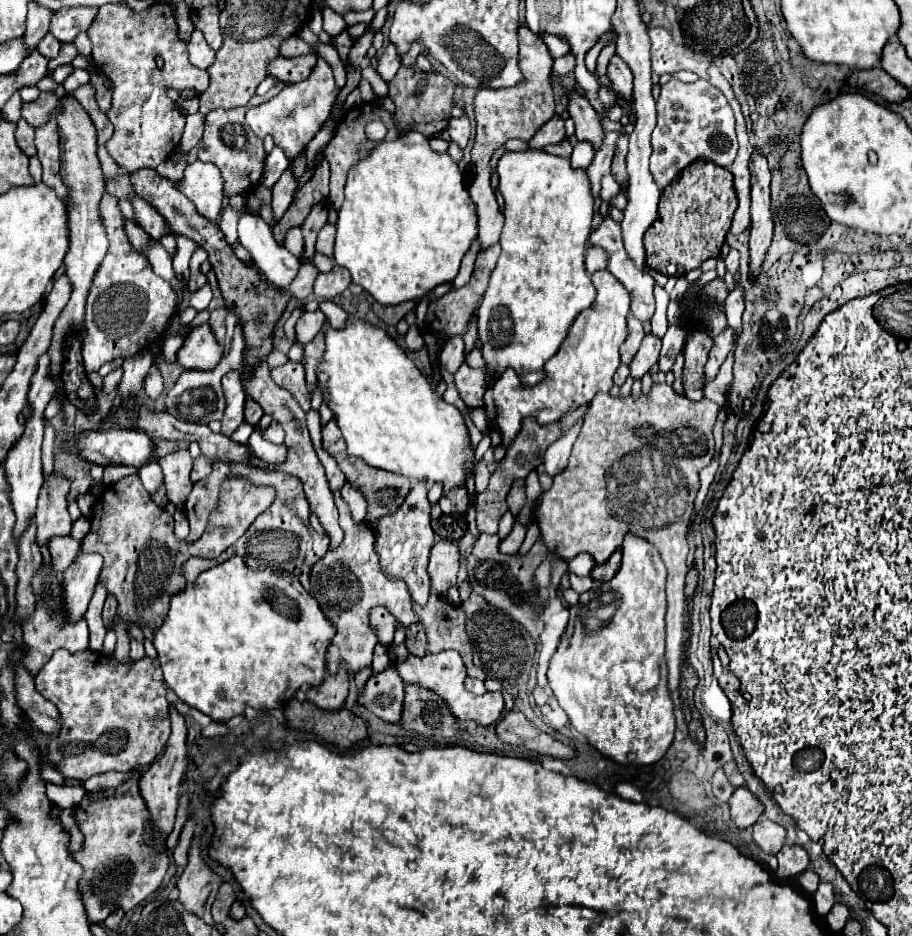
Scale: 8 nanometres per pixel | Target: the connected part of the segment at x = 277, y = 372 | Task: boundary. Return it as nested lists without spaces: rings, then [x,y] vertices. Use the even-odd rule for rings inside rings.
[[[287,362],[285,366],[273,368],[271,370],[273,380],[277,382],[277,386],[289,390],[293,394],[293,398],[299,402],[299,406],[307,412],[309,410],[309,394],[307,394],[307,386],[305,386],[305,372],[303,372],[303,364],[295,364],[295,362]]]

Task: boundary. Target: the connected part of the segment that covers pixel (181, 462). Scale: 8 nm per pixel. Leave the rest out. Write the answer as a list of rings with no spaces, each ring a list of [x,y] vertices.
[[[181,448],[173,454],[167,454],[163,458],[159,458],[159,466],[163,468],[163,476],[165,476],[165,486],[167,486],[167,496],[175,506],[183,506],[185,498],[189,496],[193,482],[189,478],[191,474],[191,466],[193,466],[193,458],[189,454],[187,448]]]

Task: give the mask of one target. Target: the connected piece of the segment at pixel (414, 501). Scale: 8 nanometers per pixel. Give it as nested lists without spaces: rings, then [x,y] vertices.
[[[415,482],[411,492],[407,494],[405,502],[385,518],[379,518],[373,524],[375,532],[375,550],[381,556],[381,566],[389,576],[401,578],[407,582],[413,602],[425,604],[431,594],[431,582],[427,574],[427,562],[429,562],[429,550],[435,544],[435,534],[431,530],[431,504],[427,500],[427,482]]]

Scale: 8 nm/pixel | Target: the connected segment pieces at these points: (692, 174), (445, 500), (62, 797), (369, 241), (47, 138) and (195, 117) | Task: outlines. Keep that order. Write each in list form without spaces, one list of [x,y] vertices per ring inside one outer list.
[[[705,160],[689,164],[679,178],[663,190],[659,216],[645,232],[647,268],[667,274],[667,266],[675,264],[677,274],[687,274],[689,270],[699,268],[707,258],[717,258],[735,210],[737,198],[731,172]]]
[[[457,486],[453,490],[449,490],[447,494],[441,496],[439,506],[443,510],[443,514],[465,514],[467,506],[469,506],[469,494],[465,486]]]
[[[47,784],[47,798],[62,809],[73,808],[85,796],[83,786],[55,786]]]
[[[411,132],[393,142],[379,142],[369,156],[349,170],[333,256],[339,266],[351,272],[353,282],[371,292],[381,304],[399,304],[423,298],[435,286],[451,282],[475,236],[475,204],[469,198],[457,164],[449,154],[433,152],[423,134]]]
[[[57,106],[51,120],[35,130],[35,146],[37,146],[37,158],[41,160],[43,166],[43,182],[51,190],[55,190],[55,194],[63,200],[63,196],[67,196],[67,188],[59,176],[59,136],[55,122],[59,110],[61,108]]]
[[[201,112],[189,114],[187,116],[187,126],[184,128],[183,136],[179,147],[184,152],[189,152],[193,147],[199,144],[205,128],[205,116]]]

